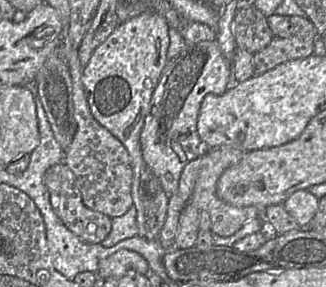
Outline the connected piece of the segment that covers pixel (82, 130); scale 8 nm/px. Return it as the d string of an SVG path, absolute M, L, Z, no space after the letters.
M78 49L68 55L68 66L73 83L74 117L77 131L71 144L64 150L63 162L74 173L84 205L110 218L124 215L132 206L131 186L133 169L125 146L93 117L81 81L82 66Z

